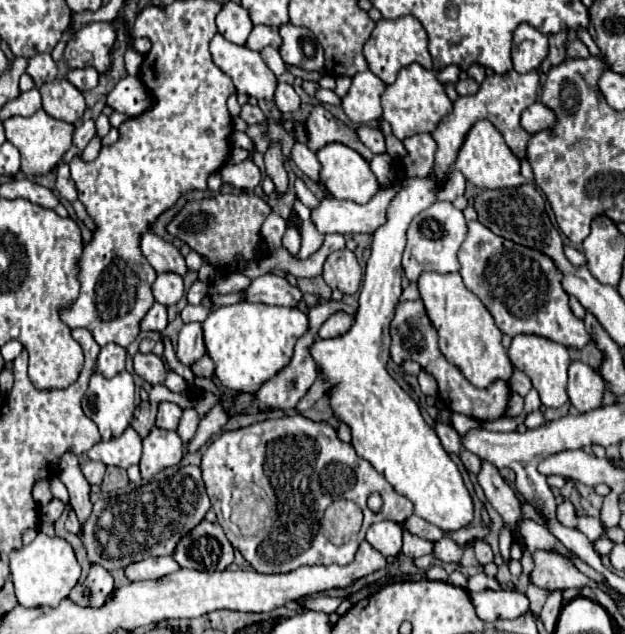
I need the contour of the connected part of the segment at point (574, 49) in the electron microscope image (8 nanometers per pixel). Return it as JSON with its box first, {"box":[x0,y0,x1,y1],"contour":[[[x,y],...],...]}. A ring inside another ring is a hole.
{"box":[565,37,589,57],"contour":[[[571,37],[571,39],[565,43],[565,51],[567,51],[567,57],[589,57],[587,47],[585,47],[577,37]]]}

